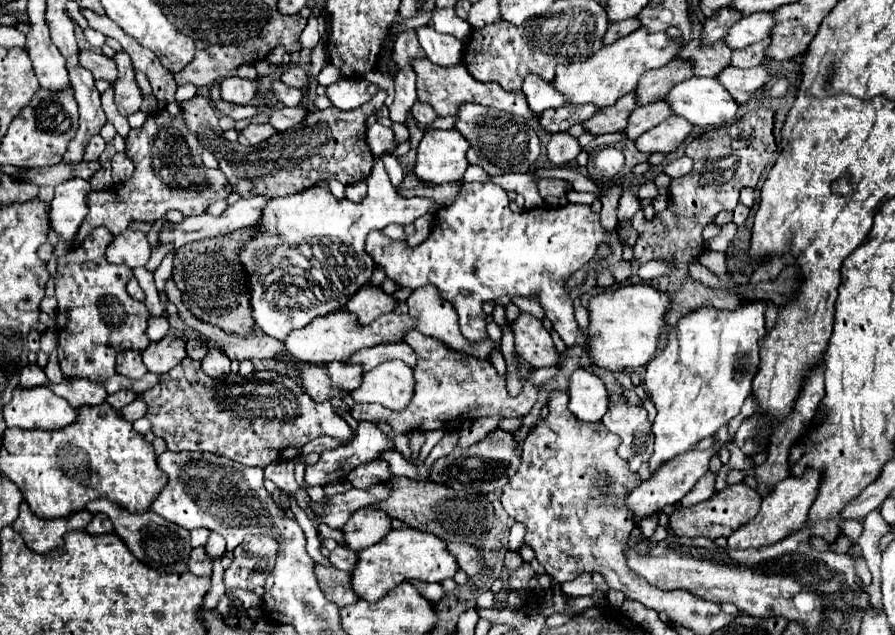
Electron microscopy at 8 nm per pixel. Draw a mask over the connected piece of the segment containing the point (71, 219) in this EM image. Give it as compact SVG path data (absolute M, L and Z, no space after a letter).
M81 178L67 180L55 186L55 198L51 202L51 226L61 238L75 238L85 214L87 214L87 192L89 182Z

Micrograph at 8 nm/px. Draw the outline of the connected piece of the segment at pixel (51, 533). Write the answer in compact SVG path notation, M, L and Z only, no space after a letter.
M23 502L19 516L13 522L13 530L23 536L25 544L31 550L35 550L39 554L47 554L63 544L63 534L67 532L67 522L63 518L57 518L57 520L37 518L29 510L27 502Z

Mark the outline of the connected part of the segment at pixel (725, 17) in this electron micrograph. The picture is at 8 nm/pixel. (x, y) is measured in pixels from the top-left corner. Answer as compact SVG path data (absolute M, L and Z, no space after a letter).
M729 6L717 10L711 18L705 20L703 30L701 30L701 44L703 46L711 46L715 42L719 42L727 30L741 18L741 14L737 10L731 10Z

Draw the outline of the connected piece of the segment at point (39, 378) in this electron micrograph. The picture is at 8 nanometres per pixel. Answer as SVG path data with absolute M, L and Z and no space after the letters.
M27 364L23 368L23 372L21 372L21 386L23 388L33 388L33 386L39 386L45 382L47 382L47 376L37 364Z

